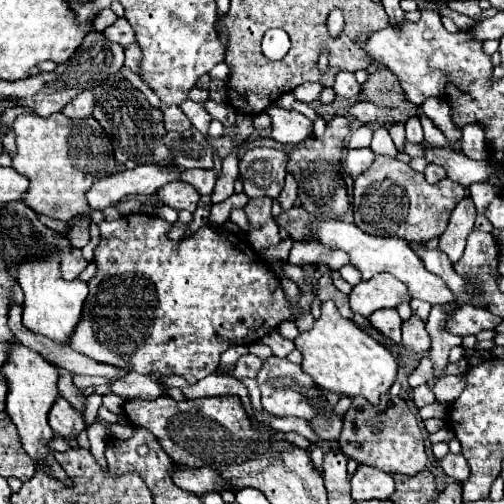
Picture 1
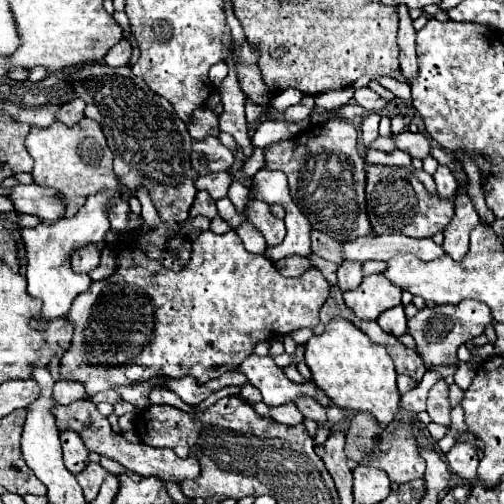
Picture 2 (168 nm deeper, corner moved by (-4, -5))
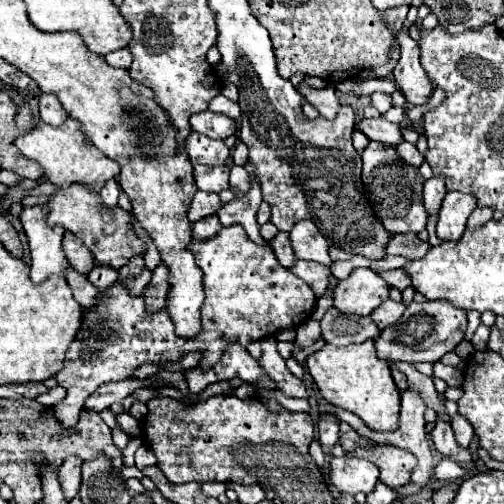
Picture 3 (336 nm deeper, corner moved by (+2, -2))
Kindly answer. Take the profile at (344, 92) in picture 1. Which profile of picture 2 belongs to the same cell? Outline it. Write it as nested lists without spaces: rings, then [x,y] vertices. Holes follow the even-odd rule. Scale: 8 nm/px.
[[[362,87],[362,89],[356,89],[354,91],[354,101],[364,107],[366,111],[380,111],[388,105],[388,101],[384,101],[378,93],[374,93],[372,89],[368,87]]]

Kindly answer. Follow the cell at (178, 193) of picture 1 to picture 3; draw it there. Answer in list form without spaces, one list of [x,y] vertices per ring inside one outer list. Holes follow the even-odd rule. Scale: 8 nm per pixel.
[[[196,190],[194,194],[194,200],[190,204],[190,210],[188,210],[188,220],[190,222],[198,222],[206,216],[212,216],[216,214],[216,210],[220,208],[220,198],[218,194],[212,194],[212,192],[202,192],[202,190]]]

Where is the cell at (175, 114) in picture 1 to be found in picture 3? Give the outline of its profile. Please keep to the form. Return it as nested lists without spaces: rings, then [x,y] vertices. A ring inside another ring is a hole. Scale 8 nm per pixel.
[[[210,110],[192,114],[190,126],[192,126],[192,130],[196,130],[208,138],[220,138],[220,140],[224,140],[236,132],[236,122],[232,118],[210,112]]]

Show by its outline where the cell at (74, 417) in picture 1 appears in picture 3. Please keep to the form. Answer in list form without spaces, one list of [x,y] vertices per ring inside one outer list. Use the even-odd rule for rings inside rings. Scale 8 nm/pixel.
[[[68,456],[68,460],[64,460],[58,470],[60,484],[68,500],[72,500],[80,490],[80,470],[82,470],[82,460],[76,456]]]

